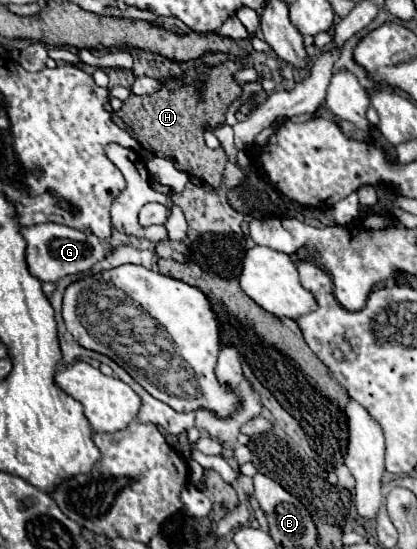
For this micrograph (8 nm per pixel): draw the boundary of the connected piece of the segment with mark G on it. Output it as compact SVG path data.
M43 223L33 227L21 229L23 237L27 239L27 263L29 271L39 277L41 281L53 281L57 283L61 277L87 273L95 263L105 259L111 249L103 245L99 237L93 237L93 233L83 233L79 229L59 225L59 223Z

